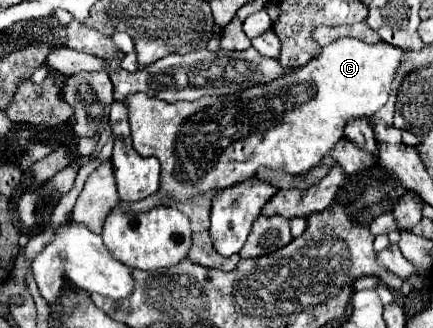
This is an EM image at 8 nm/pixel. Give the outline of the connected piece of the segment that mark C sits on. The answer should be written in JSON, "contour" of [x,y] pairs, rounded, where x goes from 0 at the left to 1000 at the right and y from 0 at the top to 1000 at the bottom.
{"contour":[[[788,113],[746,143],[741,168],[718,192],[691,204],[677,229],[635,241],[612,259],[575,265],[543,290],[469,296],[460,308],[386,314],[330,284],[293,296],[303,418],[309,454],[330,479],[363,479],[372,497],[372,576],[316,619],[279,619],[284,643],[339,643],[376,625],[386,601],[441,607],[497,576],[533,570],[538,558],[584,540],[603,509],[654,515],[672,534],[709,527],[732,509],[741,485],[792,418],[792,387],[806,357],[857,357],[898,302],[903,253],[931,186],[931,149],[898,131],[838,131],[820,113]]]}

